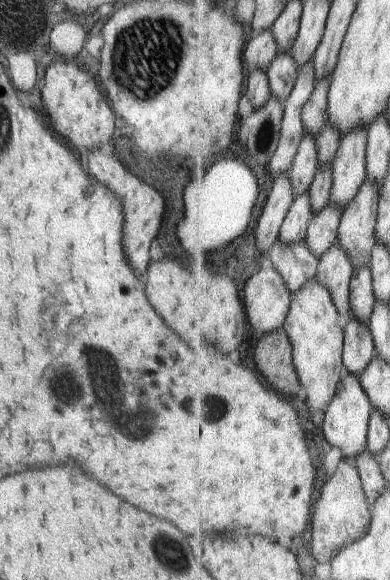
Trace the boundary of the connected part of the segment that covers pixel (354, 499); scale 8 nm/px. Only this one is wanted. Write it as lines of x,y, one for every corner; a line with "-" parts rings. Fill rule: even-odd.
345,459
337,474
334,474
322,487
321,497
314,504
313,550
321,563
332,560
349,545
364,539
374,522
373,505
367,494
364,478
352,459

